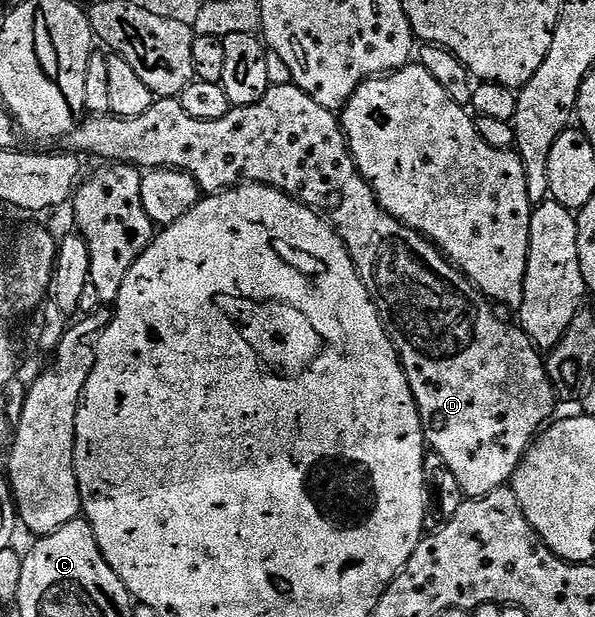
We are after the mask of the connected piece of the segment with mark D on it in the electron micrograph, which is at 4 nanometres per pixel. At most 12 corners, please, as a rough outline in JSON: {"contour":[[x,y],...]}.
{"contour":[[291,82],[218,122],[179,99],[71,151],[268,184],[326,214],[465,497],[558,397],[541,349],[378,202]]}

